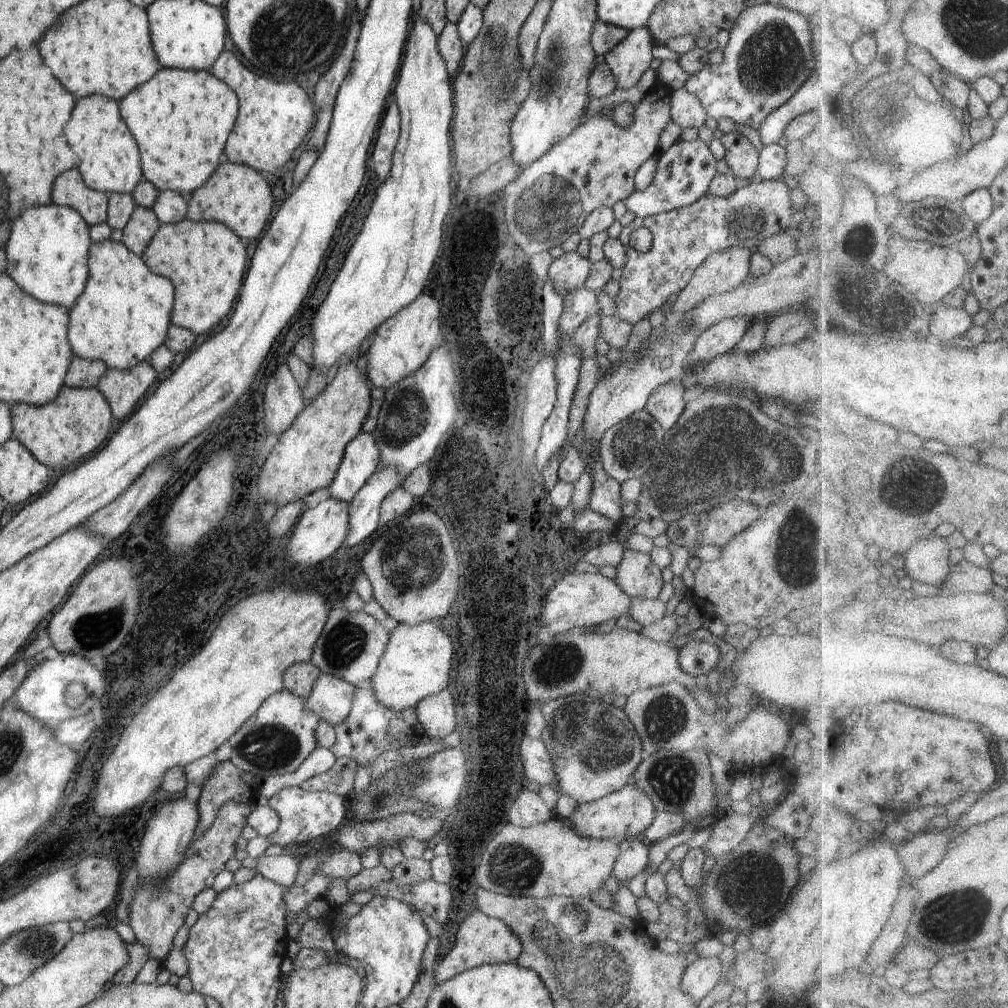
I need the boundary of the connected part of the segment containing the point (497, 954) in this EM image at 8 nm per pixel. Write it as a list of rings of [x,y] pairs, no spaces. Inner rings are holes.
[[[473,911],[460,924],[454,946],[434,967],[434,980],[437,986],[454,978],[457,974],[482,965],[515,962],[522,952],[520,939],[502,920],[486,916],[483,912]]]

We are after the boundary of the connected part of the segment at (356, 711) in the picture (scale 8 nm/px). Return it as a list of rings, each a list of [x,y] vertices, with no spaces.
[[[366,679],[355,687],[352,708],[348,716],[332,728],[335,743],[329,748],[336,758],[355,758],[362,766],[368,766],[383,752],[412,746],[425,740],[425,730],[417,719],[415,708],[392,710],[380,704],[374,696],[371,680]]]

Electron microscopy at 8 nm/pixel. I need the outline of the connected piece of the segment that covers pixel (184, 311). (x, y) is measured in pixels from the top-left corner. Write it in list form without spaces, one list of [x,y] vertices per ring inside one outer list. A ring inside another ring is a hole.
[[[186,218],[177,223],[161,223],[141,257],[154,274],[166,276],[168,280],[172,280],[172,284],[176,288],[171,324],[191,330],[197,335],[210,333],[210,330],[232,310],[232,304],[238,296],[244,272],[246,272],[246,264],[248,264],[246,246],[224,224],[206,221],[194,222]]]

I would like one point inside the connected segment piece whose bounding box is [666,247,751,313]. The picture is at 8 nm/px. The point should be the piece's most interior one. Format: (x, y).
(722, 271)

